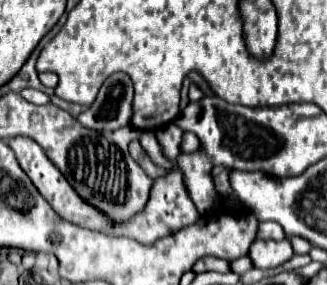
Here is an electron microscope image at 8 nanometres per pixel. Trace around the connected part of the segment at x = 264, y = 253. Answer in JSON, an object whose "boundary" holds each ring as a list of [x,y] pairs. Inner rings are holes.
{"boundary":[[[281,239],[281,241],[255,241],[249,249],[249,255],[253,257],[255,267],[271,269],[289,261],[295,253],[293,253],[291,241]]]}

